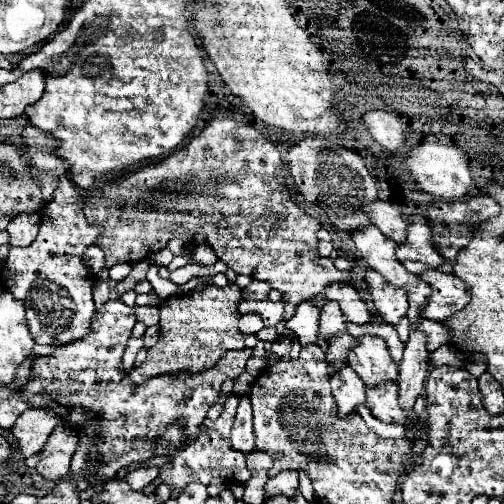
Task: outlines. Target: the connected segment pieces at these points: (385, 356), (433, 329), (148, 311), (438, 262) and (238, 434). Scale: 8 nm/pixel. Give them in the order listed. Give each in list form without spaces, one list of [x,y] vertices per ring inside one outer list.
[[[374,336],[360,338],[360,344],[348,352],[348,364],[368,388],[376,388],[386,382],[396,382],[400,374],[400,368],[392,360],[386,342]]]
[[[426,320],[420,322],[420,328],[424,328],[428,332],[428,350],[434,352],[438,350],[440,346],[452,346],[452,330],[448,326],[444,326],[442,322],[432,322],[432,320]]]
[[[136,306],[134,310],[136,310],[136,320],[144,322],[146,326],[154,326],[160,320],[158,308],[152,308],[152,306]]]
[[[420,222],[408,226],[408,240],[400,244],[396,256],[414,274],[438,270],[444,264],[440,250],[432,242],[432,226]]]
[[[242,396],[238,404],[238,414],[232,426],[232,446],[244,454],[256,450],[256,438],[252,430],[252,406],[248,396]]]

